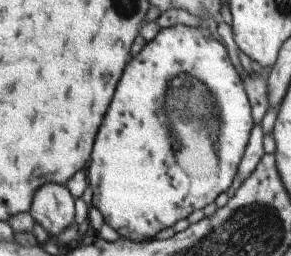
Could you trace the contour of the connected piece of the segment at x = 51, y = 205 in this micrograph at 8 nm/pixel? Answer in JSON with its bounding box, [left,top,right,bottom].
[28,182,76,240]

